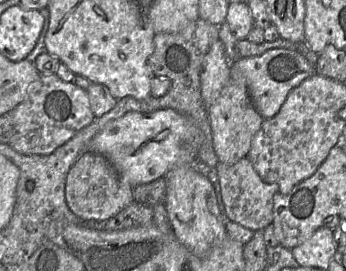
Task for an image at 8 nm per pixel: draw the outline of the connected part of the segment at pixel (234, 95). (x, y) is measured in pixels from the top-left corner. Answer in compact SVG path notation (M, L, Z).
M230 79L214 103L208 108L213 147L220 164L232 164L247 157L252 139L259 131L264 118L253 106L247 87Z

